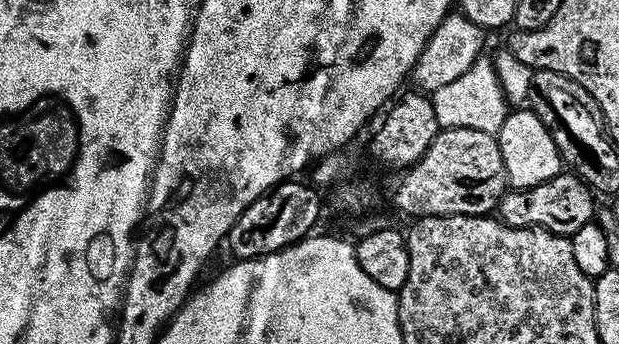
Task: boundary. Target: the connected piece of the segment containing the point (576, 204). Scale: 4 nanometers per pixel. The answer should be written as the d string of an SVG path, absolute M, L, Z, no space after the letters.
M562 173L534 187L506 190L499 204L499 218L509 227L543 227L556 235L572 237L583 225L594 222L595 192L580 174Z

